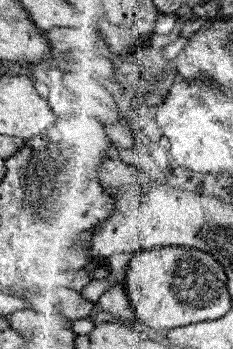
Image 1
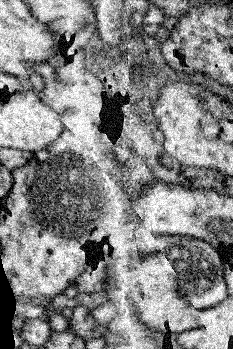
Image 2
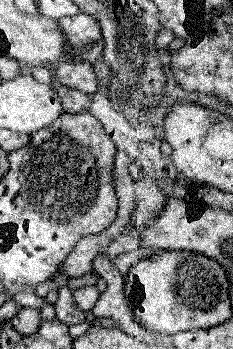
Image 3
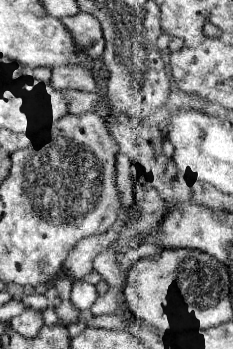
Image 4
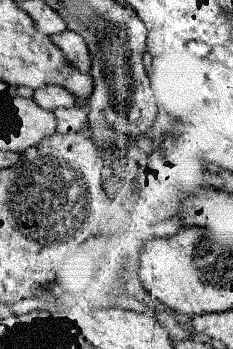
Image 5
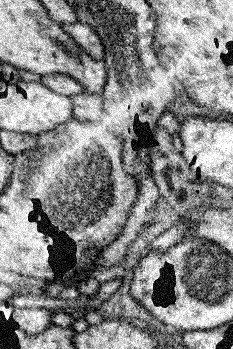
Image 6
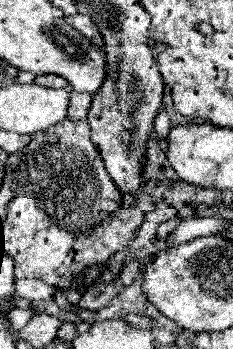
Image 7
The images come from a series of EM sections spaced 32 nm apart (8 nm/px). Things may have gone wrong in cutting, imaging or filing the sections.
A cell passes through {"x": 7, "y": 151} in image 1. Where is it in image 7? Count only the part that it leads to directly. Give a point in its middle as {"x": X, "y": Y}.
{"x": 13, "y": 143}

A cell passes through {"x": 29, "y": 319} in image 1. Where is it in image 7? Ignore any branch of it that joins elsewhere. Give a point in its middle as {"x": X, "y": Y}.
{"x": 43, "y": 328}

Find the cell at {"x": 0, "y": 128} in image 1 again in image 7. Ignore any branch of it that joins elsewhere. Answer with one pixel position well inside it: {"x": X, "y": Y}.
{"x": 25, "y": 109}

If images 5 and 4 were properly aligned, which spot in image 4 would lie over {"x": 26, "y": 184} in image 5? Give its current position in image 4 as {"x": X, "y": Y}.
{"x": 41, "y": 166}

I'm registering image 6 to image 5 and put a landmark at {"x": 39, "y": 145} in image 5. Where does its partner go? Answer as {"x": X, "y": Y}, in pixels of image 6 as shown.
{"x": 53, "y": 129}

